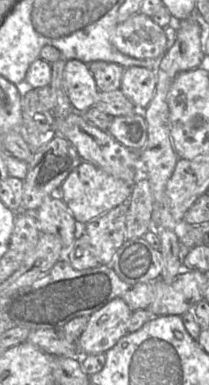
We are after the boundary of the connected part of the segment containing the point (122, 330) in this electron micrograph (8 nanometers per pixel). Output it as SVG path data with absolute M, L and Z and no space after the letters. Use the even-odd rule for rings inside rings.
M113 299L88 317L85 330L77 339L80 356L105 354L128 333L132 311L122 299Z

